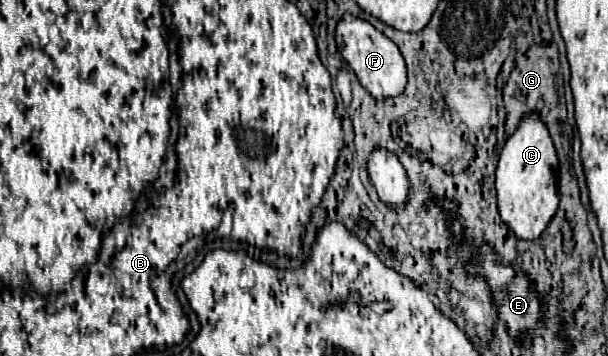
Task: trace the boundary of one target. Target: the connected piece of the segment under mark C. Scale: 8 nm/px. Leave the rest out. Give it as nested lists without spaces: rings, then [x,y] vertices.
[[[532,111],[516,127],[514,135],[506,139],[506,145],[500,153],[496,169],[496,191],[498,191],[498,209],[502,221],[510,231],[520,239],[538,239],[554,217],[560,197],[556,185],[558,157],[542,117]]]

